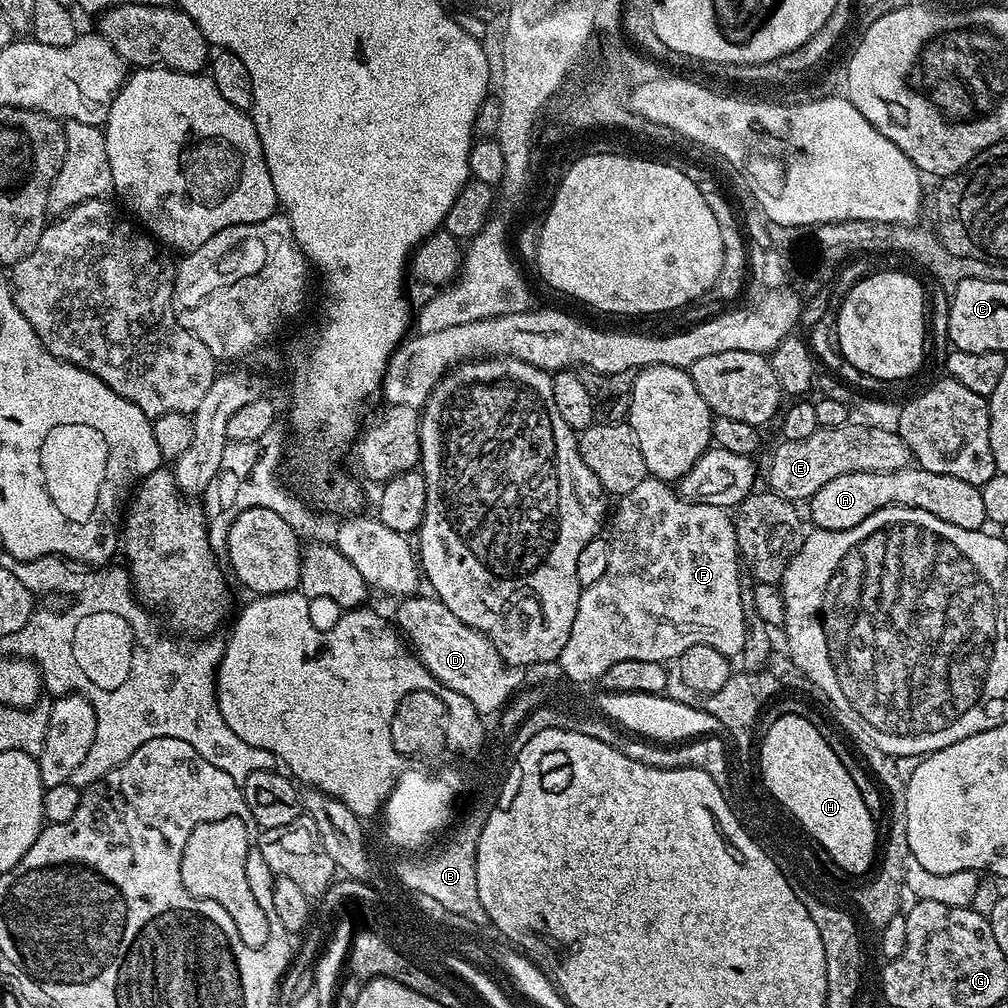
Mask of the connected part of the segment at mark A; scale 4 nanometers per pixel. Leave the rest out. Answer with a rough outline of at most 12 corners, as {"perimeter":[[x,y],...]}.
{"perimeter":[[919,466],[830,478],[807,501],[813,525],[858,526],[885,505],[944,510],[980,530],[978,489]]}

